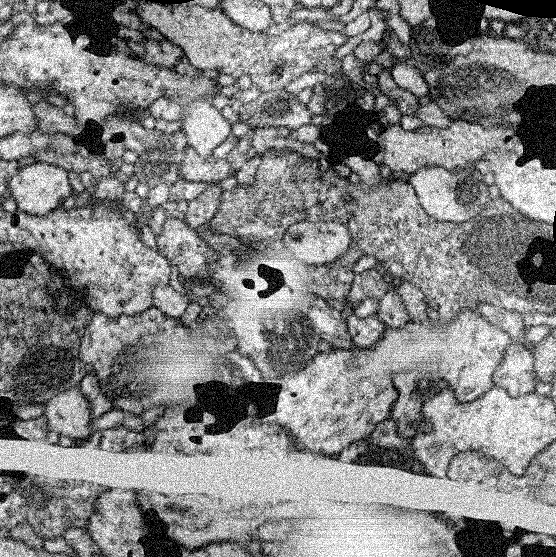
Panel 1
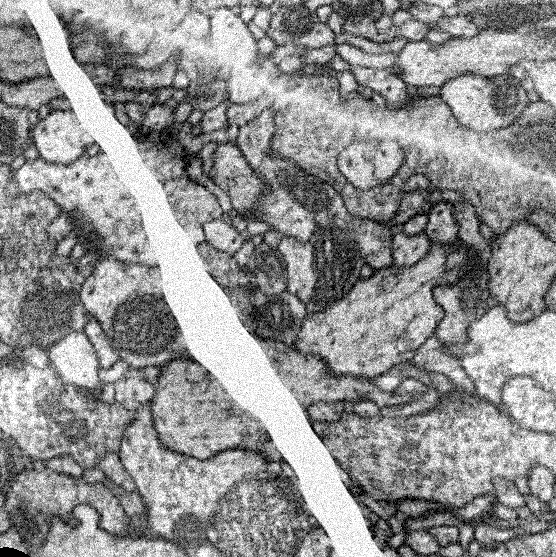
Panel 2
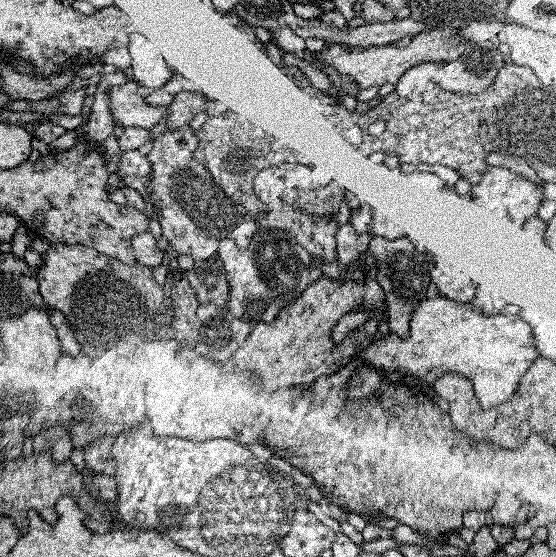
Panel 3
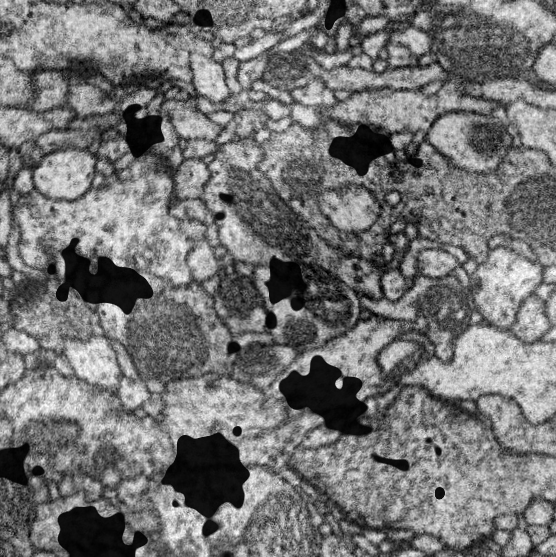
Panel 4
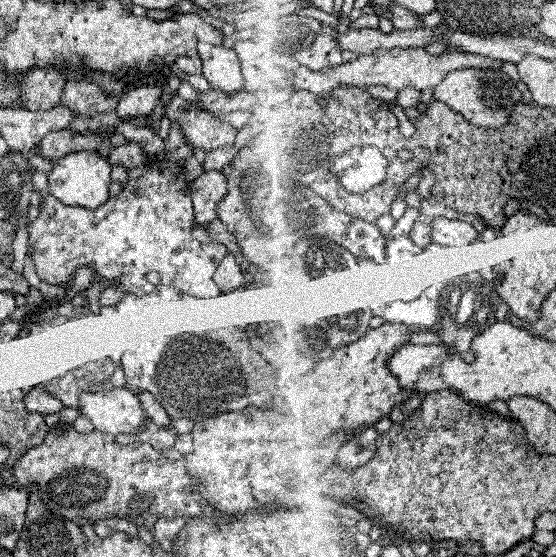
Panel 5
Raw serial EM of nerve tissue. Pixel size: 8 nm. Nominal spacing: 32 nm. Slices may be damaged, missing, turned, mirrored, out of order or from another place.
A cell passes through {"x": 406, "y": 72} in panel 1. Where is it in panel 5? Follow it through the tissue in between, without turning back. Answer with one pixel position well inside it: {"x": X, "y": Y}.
{"x": 420, "y": 1}

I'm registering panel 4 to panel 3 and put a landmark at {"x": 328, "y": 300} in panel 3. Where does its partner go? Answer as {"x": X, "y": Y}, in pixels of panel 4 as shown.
{"x": 379, "y": 333}

